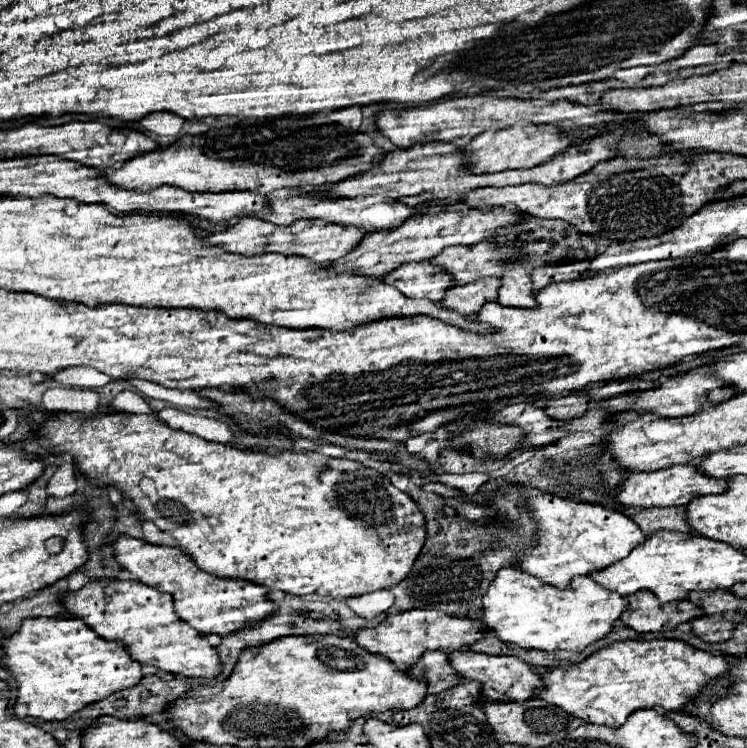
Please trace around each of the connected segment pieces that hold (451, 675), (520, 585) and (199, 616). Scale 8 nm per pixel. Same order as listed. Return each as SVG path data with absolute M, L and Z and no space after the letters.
M425 652L409 670L411 676L425 678L427 694L437 694L461 682L461 678L449 668L447 656L443 652Z
M501 568L483 596L483 624L503 642L535 650L575 650L581 652L591 642L603 638L613 622L627 608L617 592L605 590L589 576L573 578L569 590L539 582L517 568Z
M119 536L111 544L111 548L119 566L129 570L135 580L161 592L169 592L175 602L175 614L201 634L231 634L253 620L265 618L275 608L273 602L269 602L267 598L267 588L259 584L249 584L247 580L219 578L207 574L175 546L159 546L131 536Z

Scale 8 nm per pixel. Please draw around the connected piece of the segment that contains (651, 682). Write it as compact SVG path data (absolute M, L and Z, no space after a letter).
M623 640L615 642L611 646L605 646L597 650L595 654L587 656L585 660L577 664L565 664L547 668L543 678L543 688L535 690L535 696L541 700L555 704L563 708L565 712L573 714L575 718L581 718L591 724L605 724L611 728L621 726L621 722L627 720L627 716L641 708L655 708L661 706L665 710L681 710L687 702L691 702L703 686L707 686L715 678L725 678L729 670L729 664L723 656L709 654L705 650L697 650L681 640Z

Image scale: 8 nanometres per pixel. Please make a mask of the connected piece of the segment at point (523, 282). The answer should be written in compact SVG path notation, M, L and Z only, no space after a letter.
M516 262L503 264L504 274L499 286L499 304L515 308L535 308L535 292L531 286L531 276Z

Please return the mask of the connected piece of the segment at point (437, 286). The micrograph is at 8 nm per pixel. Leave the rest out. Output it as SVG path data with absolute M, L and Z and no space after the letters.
M411 262L409 266L399 266L393 274L385 274L383 282L395 286L407 298L427 298L439 302L445 290L455 286L449 274L429 262Z

